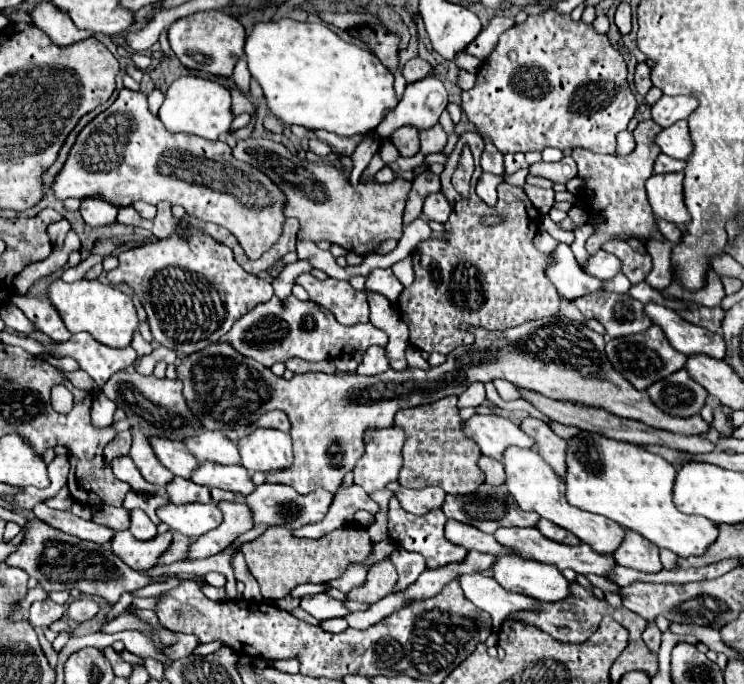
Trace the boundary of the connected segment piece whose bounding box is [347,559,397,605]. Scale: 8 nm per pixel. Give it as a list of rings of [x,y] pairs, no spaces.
[[[389,559],[373,565],[369,569],[369,579],[365,585],[361,587],[353,587],[353,591],[347,593],[349,599],[359,601],[359,603],[375,603],[379,599],[383,599],[385,595],[393,593],[397,585],[397,571],[393,567],[393,563]]]

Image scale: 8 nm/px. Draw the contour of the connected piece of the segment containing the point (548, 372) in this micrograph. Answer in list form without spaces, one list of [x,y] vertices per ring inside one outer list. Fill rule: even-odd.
[[[549,317],[549,319],[537,319],[537,321],[527,321],[517,327],[511,327],[509,331],[495,331],[489,333],[487,337],[477,337],[473,345],[463,345],[457,347],[453,353],[447,355],[447,361],[443,365],[431,367],[429,371],[423,369],[413,369],[409,367],[403,373],[397,371],[385,371],[375,377],[363,377],[359,373],[303,373],[303,375],[293,375],[293,379],[283,379],[277,377],[269,367],[257,363],[255,359],[249,359],[233,349],[231,343],[215,343],[209,345],[203,351],[191,353],[181,359],[177,365],[177,379],[183,381],[183,395],[185,401],[189,403],[189,409],[193,415],[197,415],[199,423],[203,429],[235,429],[235,431],[245,431],[249,425],[253,425],[263,413],[281,409],[289,415],[291,419],[291,429],[293,429],[293,467],[287,467],[285,471],[277,471],[277,483],[291,485],[297,493],[311,493],[315,489],[325,489],[325,491],[337,491],[343,475],[351,471],[357,465],[357,459],[363,455],[363,431],[367,427],[389,427],[393,425],[393,417],[399,409],[405,407],[415,407],[421,403],[433,403],[441,397],[447,395],[461,395],[471,383],[481,381],[493,381],[493,379],[505,379],[513,385],[537,391],[545,397],[551,399],[569,399],[577,401],[583,405],[593,405],[593,407],[603,407],[613,415],[627,417],[641,421],[645,425],[681,433],[681,435],[697,435],[709,431],[709,425],[701,419],[701,415],[693,417],[673,417],[663,411],[659,411],[649,395],[645,391],[637,391],[621,373],[617,373],[611,363],[605,357],[605,339],[603,335],[591,331],[585,327],[581,321],[571,321],[565,317]]]

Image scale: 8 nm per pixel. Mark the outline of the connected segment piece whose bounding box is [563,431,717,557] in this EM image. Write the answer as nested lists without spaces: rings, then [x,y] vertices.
[[[581,431],[579,449],[567,449],[565,497],[571,505],[605,515],[679,557],[701,555],[717,539],[717,527],[713,521],[699,515],[685,515],[673,505],[671,489],[675,473],[669,461],[649,453],[641,445]]]

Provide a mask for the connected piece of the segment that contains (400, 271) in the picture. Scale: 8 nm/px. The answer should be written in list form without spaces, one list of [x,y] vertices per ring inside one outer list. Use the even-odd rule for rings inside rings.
[[[405,257],[405,259],[397,261],[391,269],[393,269],[395,277],[397,277],[397,279],[399,279],[405,287],[413,283],[413,267],[411,267],[411,257]]]

